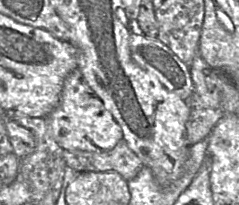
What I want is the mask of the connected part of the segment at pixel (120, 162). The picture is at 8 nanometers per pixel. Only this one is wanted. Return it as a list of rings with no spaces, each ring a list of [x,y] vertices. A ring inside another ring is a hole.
[[[123,139],[109,151],[87,152],[63,149],[62,155],[66,165],[78,173],[114,171],[126,181],[134,178],[144,167]]]

